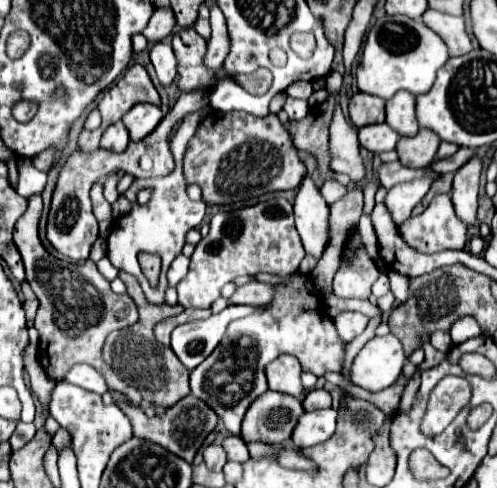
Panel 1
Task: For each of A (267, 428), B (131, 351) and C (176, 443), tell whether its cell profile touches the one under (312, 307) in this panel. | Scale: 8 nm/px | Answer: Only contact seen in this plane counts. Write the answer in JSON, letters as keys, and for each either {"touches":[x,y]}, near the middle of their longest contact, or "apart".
{"A":{"touches":[248,407]},"B":{"touches":[188,382]},"C":{"touches":[207,405]}}

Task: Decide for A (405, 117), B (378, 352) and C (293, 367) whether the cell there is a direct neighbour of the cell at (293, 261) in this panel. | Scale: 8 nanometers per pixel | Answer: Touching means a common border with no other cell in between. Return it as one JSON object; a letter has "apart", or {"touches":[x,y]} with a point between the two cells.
{"A":"apart","B":"apart","C":"apart"}

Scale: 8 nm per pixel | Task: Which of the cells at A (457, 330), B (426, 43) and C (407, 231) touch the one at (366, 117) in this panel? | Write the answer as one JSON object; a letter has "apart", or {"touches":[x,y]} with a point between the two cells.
{"A":"apart","B":{"touches":[372,94]},"C":"apart"}

